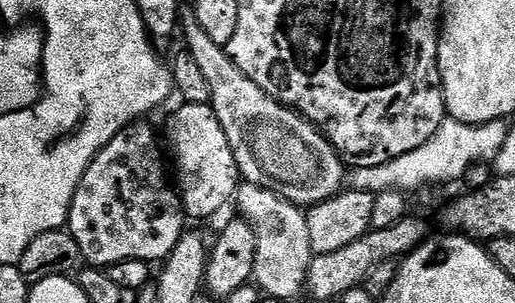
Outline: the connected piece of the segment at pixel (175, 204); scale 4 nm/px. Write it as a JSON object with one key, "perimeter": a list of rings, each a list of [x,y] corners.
{"perimeter":[[[139,119],[133,125],[126,125],[110,142],[94,156],[94,162],[82,176],[76,195],[70,204],[68,231],[76,239],[82,252],[83,262],[90,267],[109,267],[127,261],[140,259],[151,263],[165,262],[176,243],[187,228],[188,217],[183,212],[182,199],[166,182],[162,170],[162,157],[158,154],[158,137],[145,120]]]}

